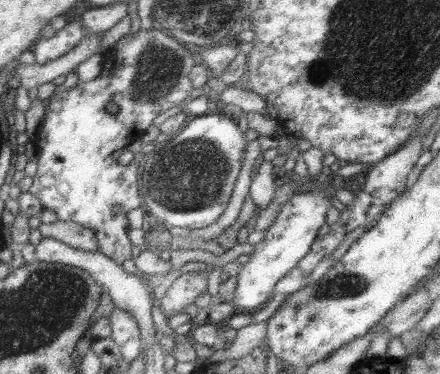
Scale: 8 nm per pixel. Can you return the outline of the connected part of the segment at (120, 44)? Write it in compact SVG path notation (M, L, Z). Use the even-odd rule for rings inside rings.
M154 26L152 29L140 29L132 36L122 37L103 55L104 66L92 81L80 83L78 80L70 88L55 87L56 91L46 97L48 105L35 146L37 171L32 178L29 193L40 200L42 209L52 210L59 221L70 221L90 229L98 242L99 252L121 264L131 259L131 243L127 235L130 228L125 216L140 206L141 197L137 185L138 171L122 169L112 153L142 135L152 125L154 117L171 107L183 106L189 100L193 85L188 79L188 72L196 64L196 59L194 49L178 43L163 30L154 29ZM108 102L119 107L115 115L106 112L105 105ZM112 206L120 206L121 211L113 213Z

